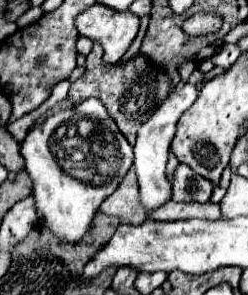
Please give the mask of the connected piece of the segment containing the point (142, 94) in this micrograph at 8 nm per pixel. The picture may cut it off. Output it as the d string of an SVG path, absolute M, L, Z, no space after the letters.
M94 44L92 52L86 58L86 72L82 78L78 78L72 84L68 98L72 100L74 106L80 104L84 98L92 98L92 96L102 100L102 104L108 108L110 116L118 124L120 132L126 136L126 140L130 144L134 144L138 128L148 118L148 114L152 114L156 110L156 106L170 94L170 90L172 88L170 88L168 74L158 70L156 66L152 66L148 60L136 58L136 60L128 60L124 64L106 64L102 60L100 44Z

